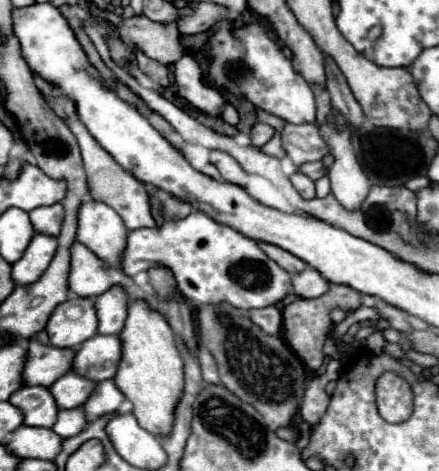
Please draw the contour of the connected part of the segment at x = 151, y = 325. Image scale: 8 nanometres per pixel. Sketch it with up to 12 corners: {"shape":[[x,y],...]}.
{"shape":[[129,301],[113,381],[139,425],[167,435],[183,393],[173,331]]}

